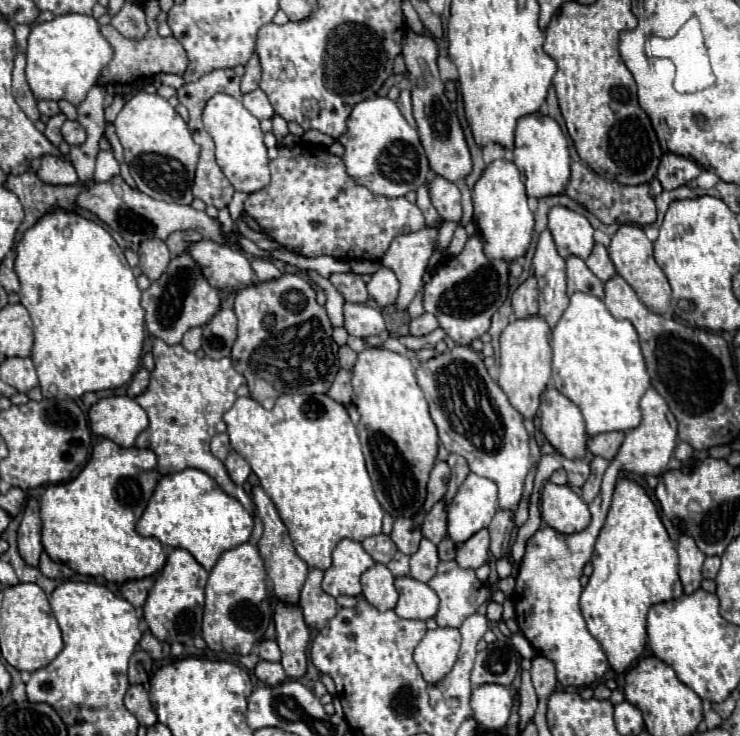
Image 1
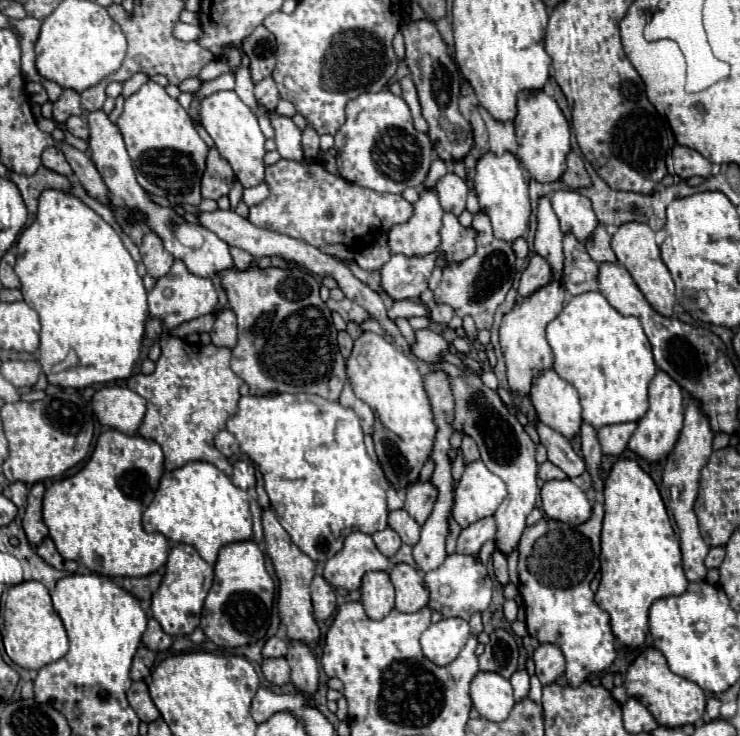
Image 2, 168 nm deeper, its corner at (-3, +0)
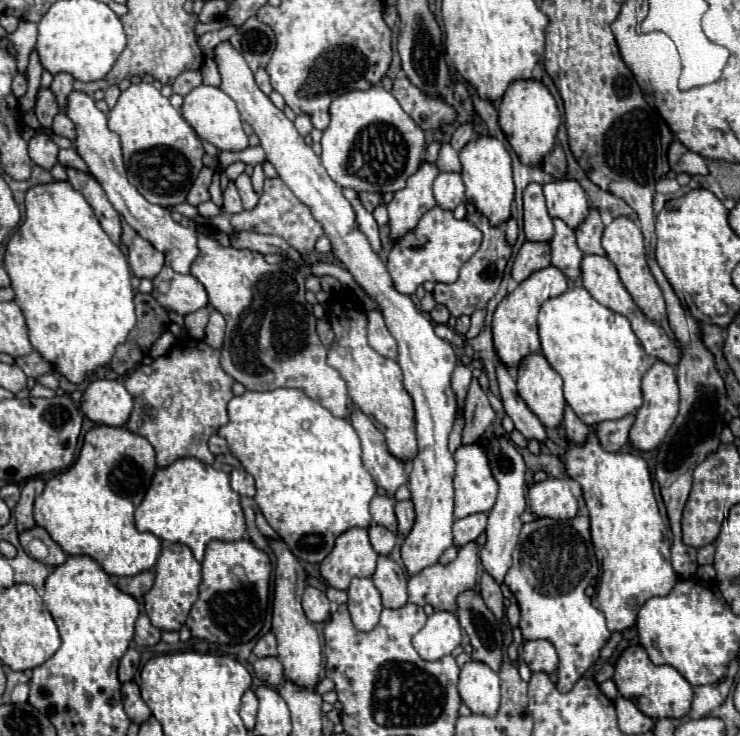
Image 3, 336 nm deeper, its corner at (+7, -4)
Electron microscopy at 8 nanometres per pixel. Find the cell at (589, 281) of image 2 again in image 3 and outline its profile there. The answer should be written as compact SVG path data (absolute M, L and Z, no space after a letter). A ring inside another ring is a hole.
M554 219L554 237L550 241L552 245L552 263L564 271L564 275L570 281L576 281L580 277L580 261L584 253L580 251L576 243L576 233L572 227L568 227L562 219Z

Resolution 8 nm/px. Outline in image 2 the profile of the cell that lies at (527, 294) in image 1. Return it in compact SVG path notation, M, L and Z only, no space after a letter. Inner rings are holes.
M534 255L530 259L528 269L522 273L518 293L520 293L520 297L528 297L528 295L536 293L540 287L546 287L550 281L552 281L552 269L540 255Z

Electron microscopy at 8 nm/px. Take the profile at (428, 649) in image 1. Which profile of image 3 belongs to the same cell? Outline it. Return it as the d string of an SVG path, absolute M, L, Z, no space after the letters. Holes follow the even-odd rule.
M434 611L426 625L414 635L412 643L418 655L426 661L436 661L450 655L462 641L462 629L454 613Z

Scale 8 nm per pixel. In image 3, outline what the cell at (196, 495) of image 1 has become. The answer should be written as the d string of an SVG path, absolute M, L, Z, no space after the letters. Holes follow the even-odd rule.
M184 457L170 467L156 469L136 511L136 527L138 531L154 533L158 539L188 545L198 561L204 559L204 549L212 539L238 541L246 531L240 495L232 491L230 477L194 457Z

